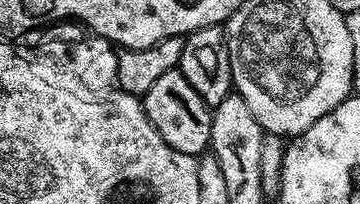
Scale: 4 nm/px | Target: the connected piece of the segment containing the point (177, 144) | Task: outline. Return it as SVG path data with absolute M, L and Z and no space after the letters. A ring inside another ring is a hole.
M180 68L159 75L159 79L155 79L155 83L151 83L151 87L143 94L143 104L147 119L155 127L155 131L159 131L159 135L175 151L201 155L210 148L213 109L210 102L181 73Z

